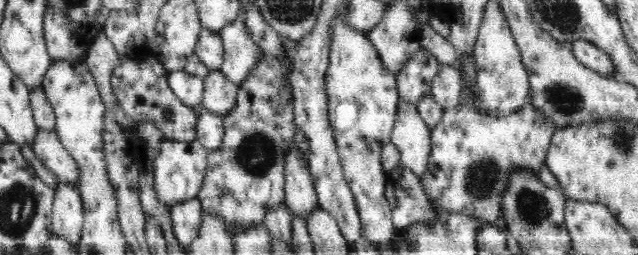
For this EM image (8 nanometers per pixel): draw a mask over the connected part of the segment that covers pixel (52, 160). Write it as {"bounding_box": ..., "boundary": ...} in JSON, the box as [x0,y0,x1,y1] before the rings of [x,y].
{"bounding_box":[31,130,81,189],"boundary":[[[39,130],[31,148],[37,159],[47,169],[53,171],[61,184],[69,184],[69,186],[79,189],[79,173],[81,173],[79,163],[63,147],[55,131]]]}

